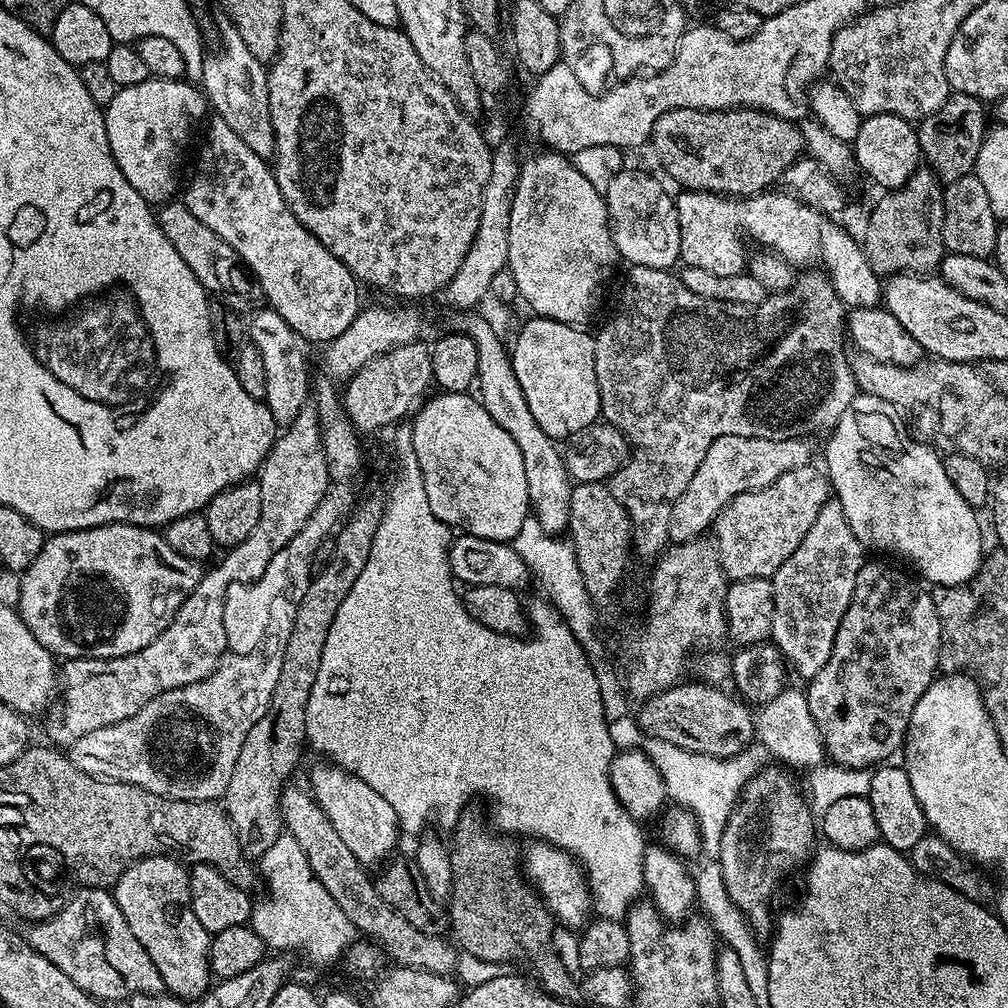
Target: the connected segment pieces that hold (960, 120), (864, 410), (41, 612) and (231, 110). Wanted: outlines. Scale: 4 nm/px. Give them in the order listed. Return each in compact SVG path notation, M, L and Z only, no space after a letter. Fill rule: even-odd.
M953 93L948 95L946 102L942 102L942 106L938 106L938 110L934 110L934 114L919 121L916 133L923 163L935 172L936 177L944 184L954 182L954 178L973 175L978 150L982 150L982 142L989 127L984 108L985 101Z
M856 395L850 406L846 406L842 418L838 418L832 431L827 433L826 440L823 467L828 483L834 499L842 502L842 511L846 514L846 522L850 522L850 530L854 530L854 538L858 538L865 549L872 551L873 548L876 552L889 552L892 556L909 560L932 586L952 588L966 583L974 575L982 559L977 509L968 505L946 478L941 453L936 453L939 451L935 447L913 435L894 405L882 402L882 398Z
M100 524L96 528L87 528L77 532L58 532L45 539L42 550L38 552L38 558L34 558L34 562L30 562L28 569L19 577L20 604L18 603L18 611L30 632L34 634L34 638L38 638L38 642L42 642L44 649L51 652L53 657L64 660L109 660L126 654L134 654L146 646L150 646L150 642L154 642L154 638L158 638L158 634L162 634L162 630L166 630L166 626L170 626L170 622L174 618L174 614L178 614L182 602L186 602L186 598L198 586L201 575L202 568L197 561L182 558L182 554L178 554L178 550L170 550L163 535L150 528L140 528L136 524Z
M224 22L220 28L220 49L217 52L209 51L205 55L204 65L198 74L198 84L214 112L216 108L215 115L224 120L226 126L230 126L230 130L234 130L234 134L238 134L238 138L242 138L242 142L246 142L246 146L250 146L250 150L258 154L258 158L271 161L276 155L276 135L274 122L270 120L268 68L265 61L254 58L254 54L250 54L246 42L242 42L242 34L238 34L238 30L231 22Z

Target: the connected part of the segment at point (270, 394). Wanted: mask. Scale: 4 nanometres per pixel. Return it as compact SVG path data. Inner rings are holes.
M270 306L261 307L251 313L246 324L247 339L258 346L258 354L262 354L262 363L266 366L266 394L263 401L268 405L270 414L277 425L287 426L310 400L310 384L308 388L308 356L304 350L306 342Z

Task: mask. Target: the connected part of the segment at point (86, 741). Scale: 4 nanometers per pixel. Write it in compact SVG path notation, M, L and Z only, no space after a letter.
M333 483L326 490L322 502L318 502L314 514L306 518L306 526L270 558L272 572L263 571L262 578L254 583L232 582L226 588L223 598L222 624L226 628L226 640L230 646L237 641L251 640L253 646L247 650L237 651L234 655L225 655L214 671L206 678L190 686L180 686L158 694L138 714L118 722L114 726L102 726L102 730L90 730L78 742L67 749L67 756L74 766L91 776L101 776L103 780L117 780L123 784L133 784L142 790L150 790L150 794L165 796L171 800L215 800L219 801L226 794L226 786L230 786L230 774L234 774L234 762L238 762L238 754L242 754L242 746L246 742L246 734L254 730L254 722L266 714L270 706L274 686L277 685L278 674L281 673L284 650L293 630L294 618L302 599L309 590L314 575L314 554L322 540L337 531L338 525L345 519L348 505L348 493L351 483Z

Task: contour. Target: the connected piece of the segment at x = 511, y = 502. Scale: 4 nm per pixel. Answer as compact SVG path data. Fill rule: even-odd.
M440 392L435 395L429 395L415 409L416 417L414 412L410 420L414 454L418 456L418 466L422 470L430 510L434 510L437 518L449 529L503 544L512 542L522 529L522 524L530 517L526 465L522 462L518 442L514 442L514 438L510 438L510 434L506 434L506 430L502 430L494 418L490 418L475 395L468 392Z

